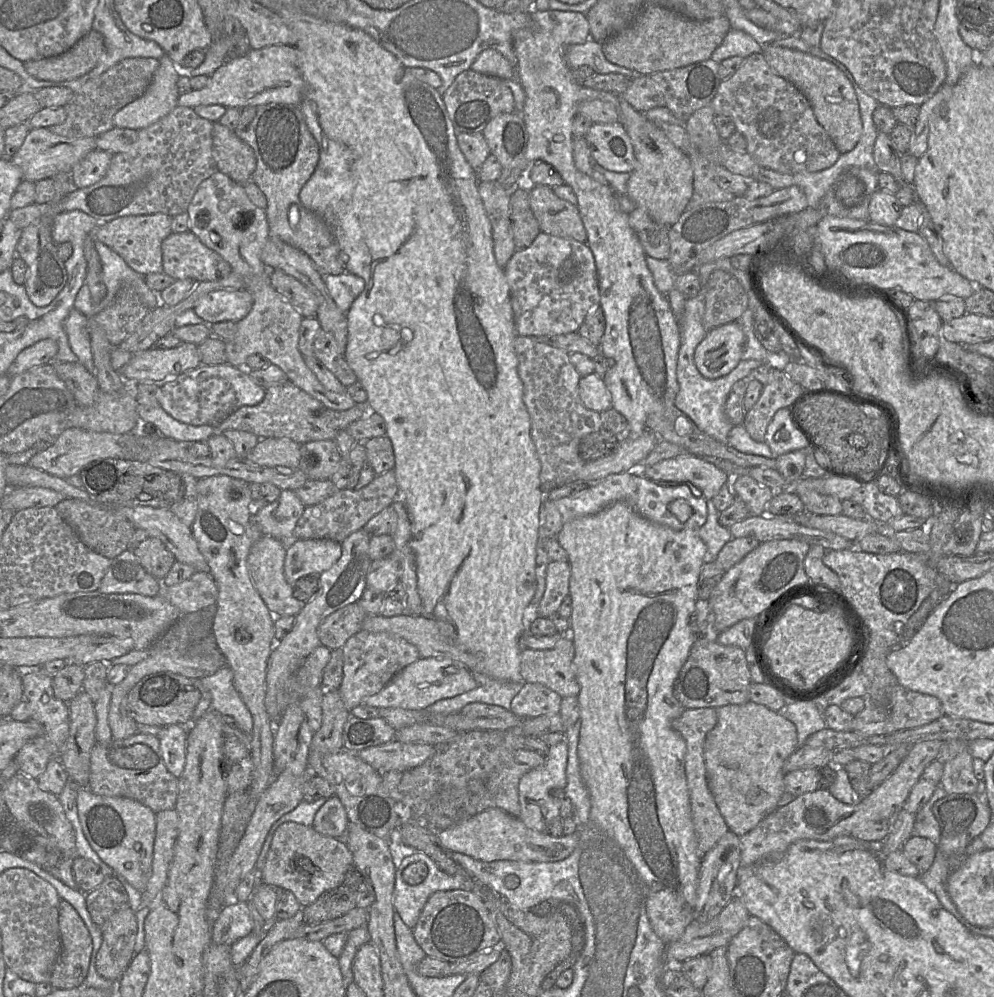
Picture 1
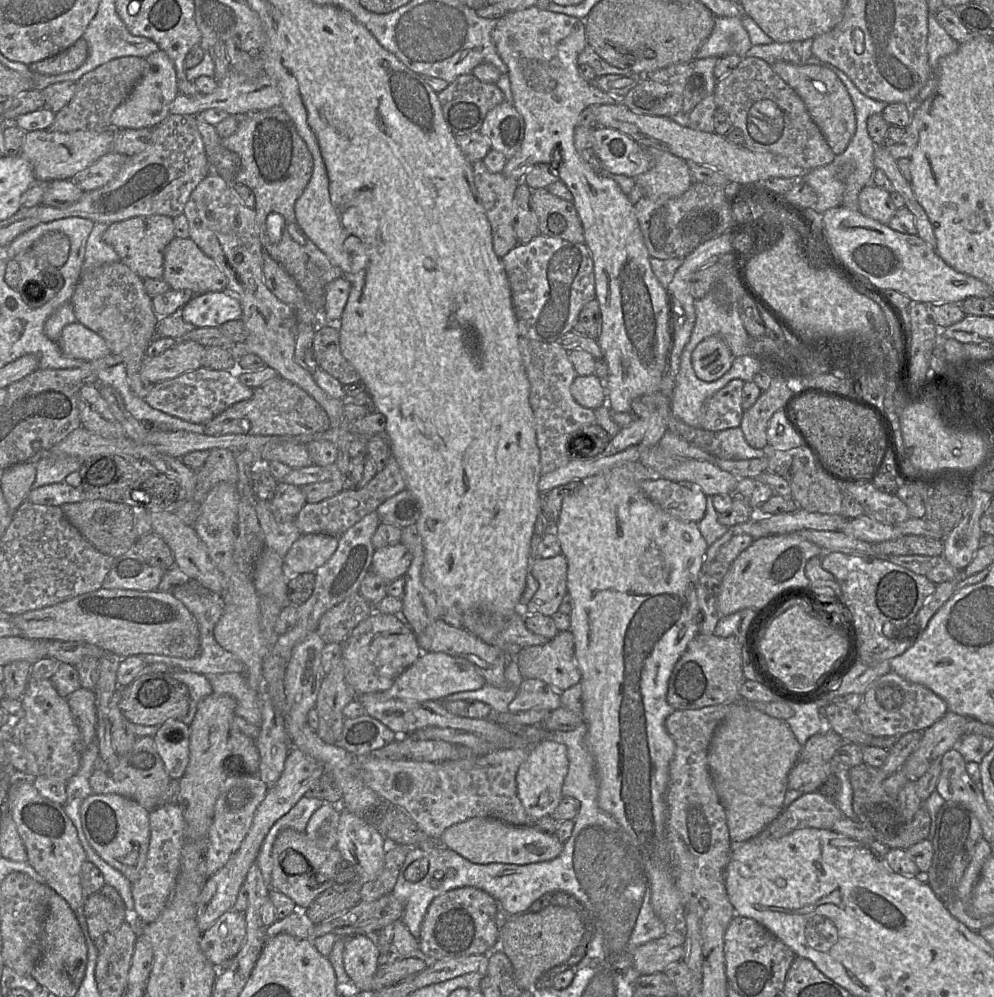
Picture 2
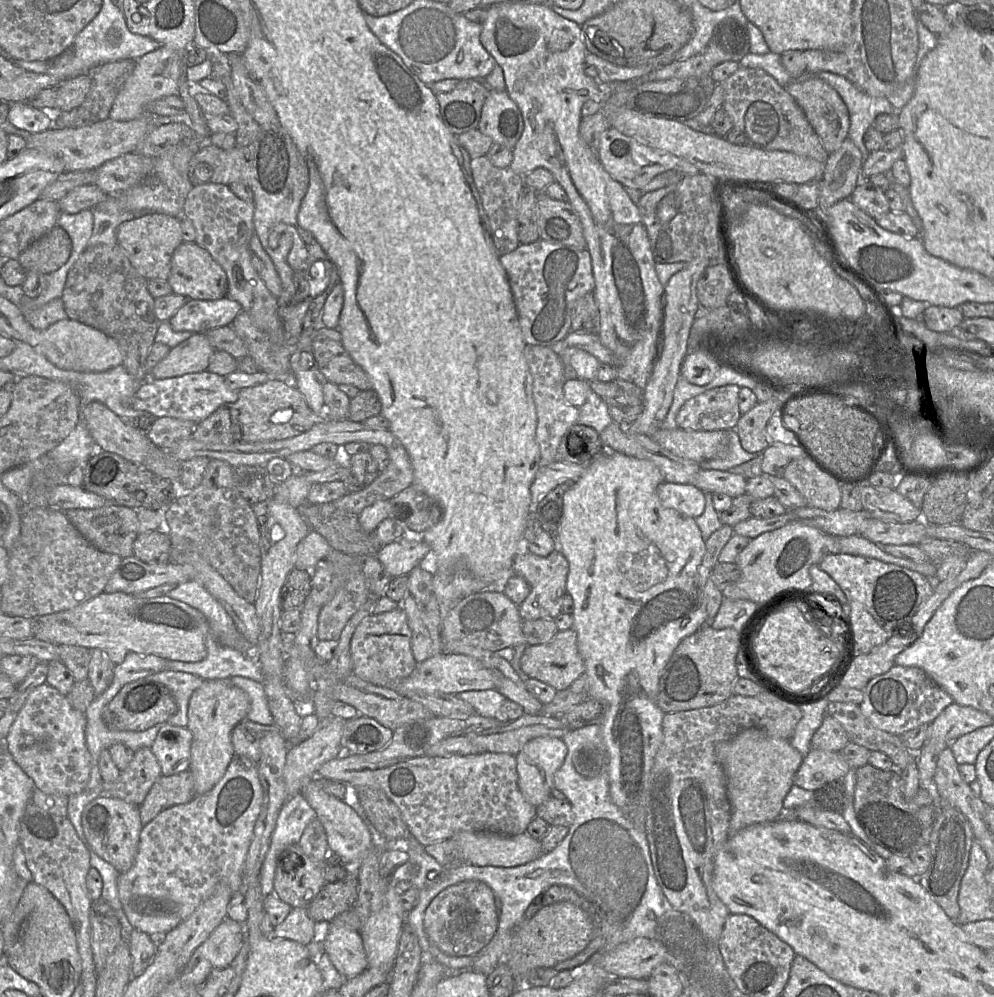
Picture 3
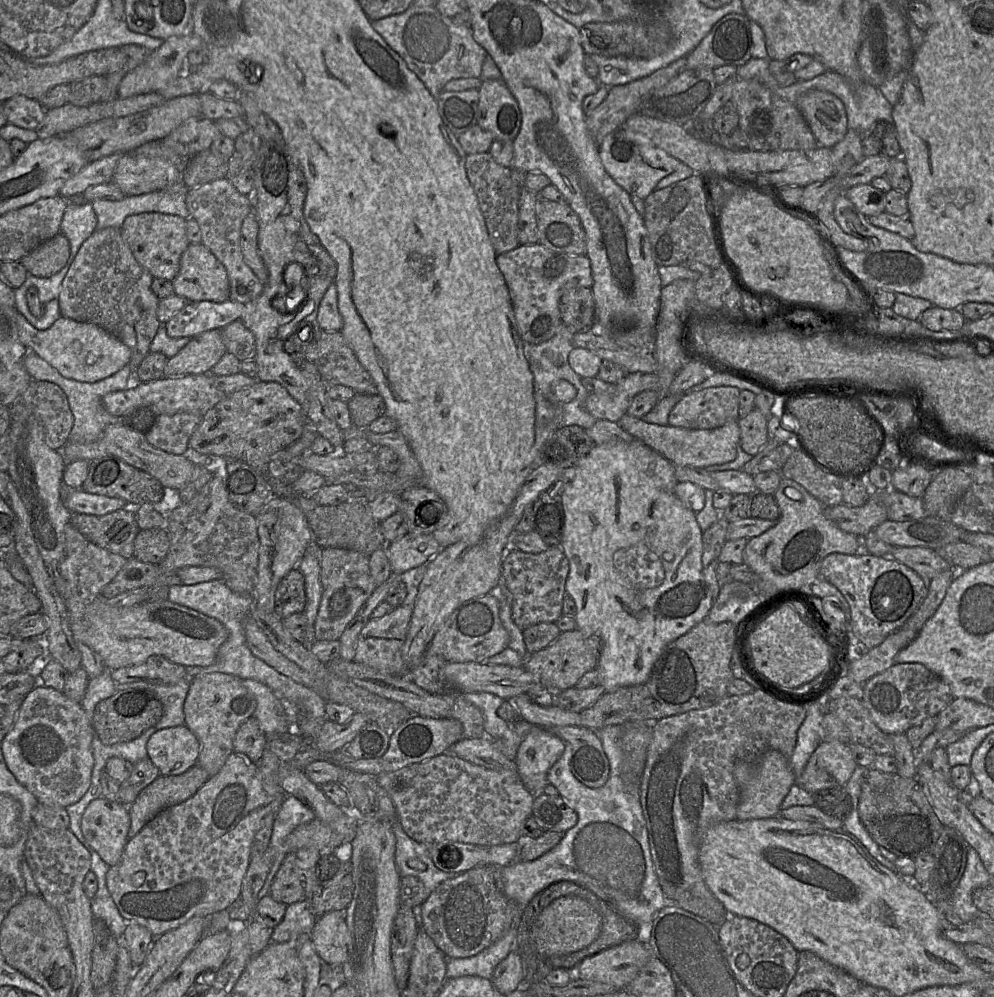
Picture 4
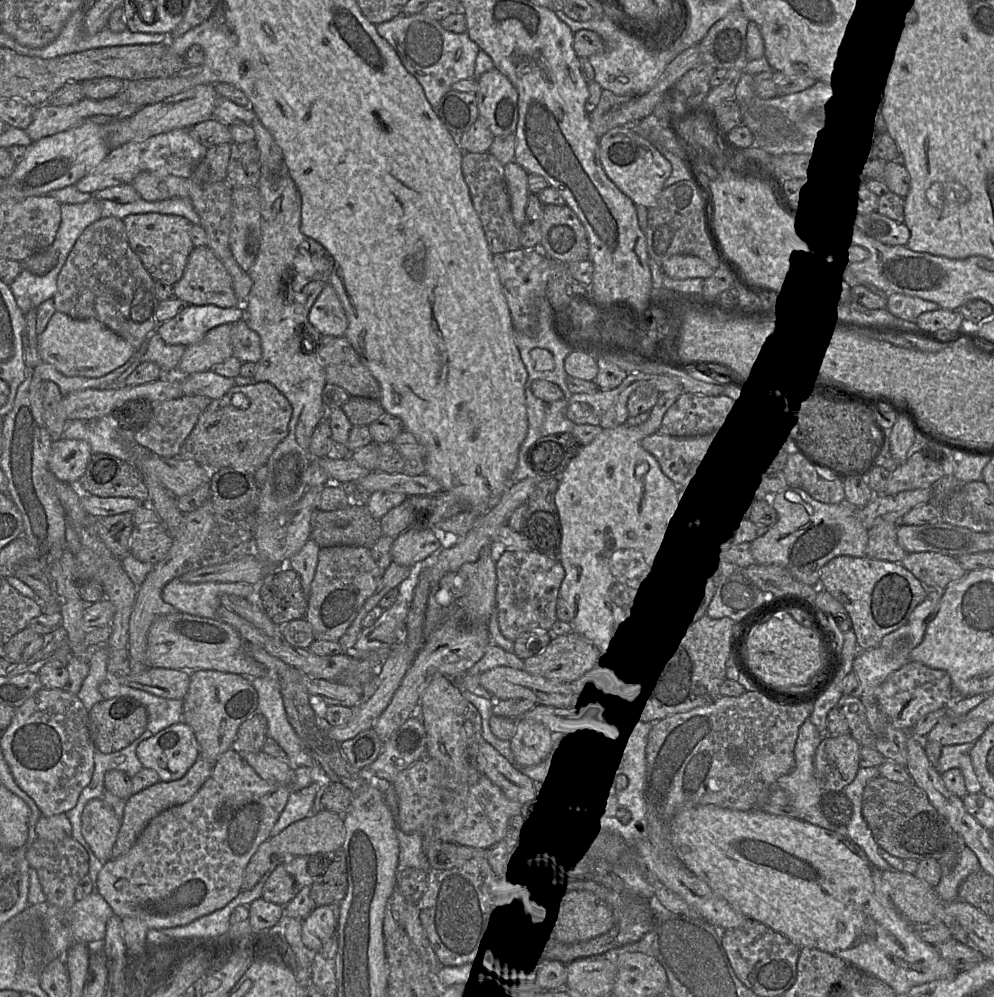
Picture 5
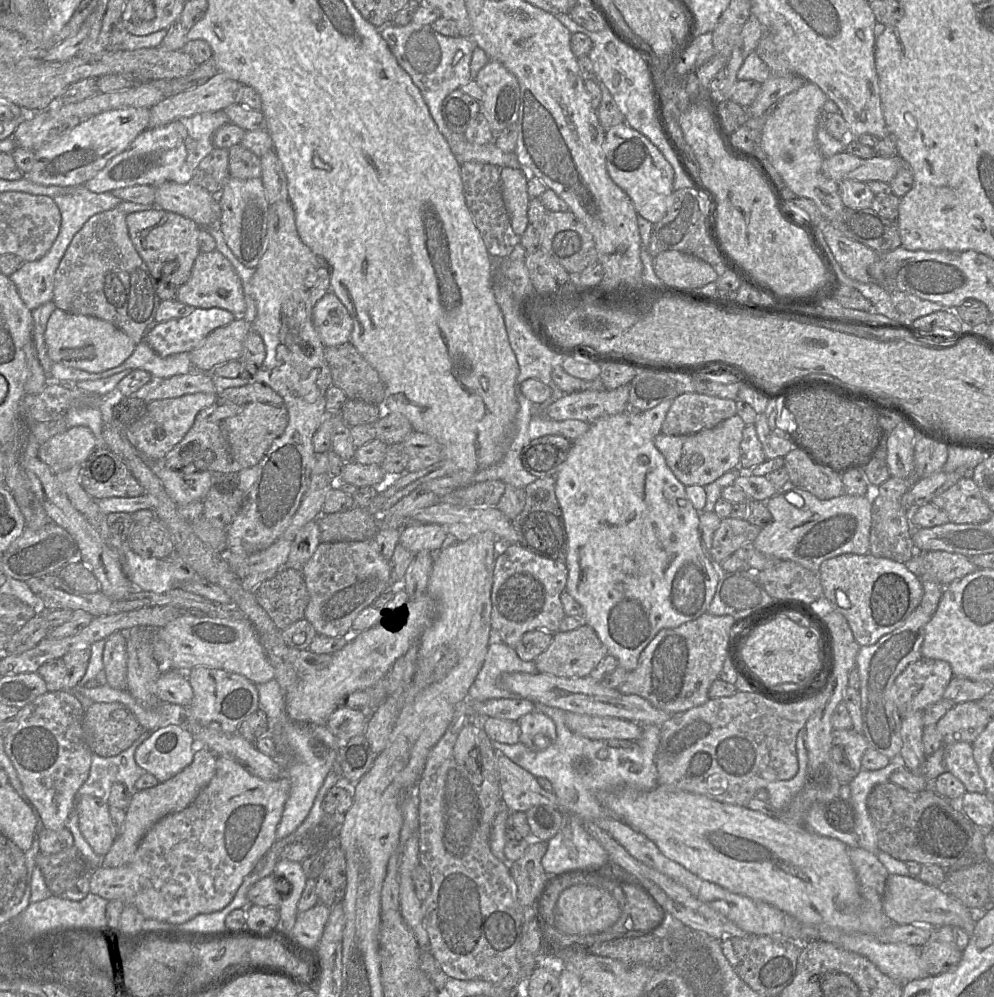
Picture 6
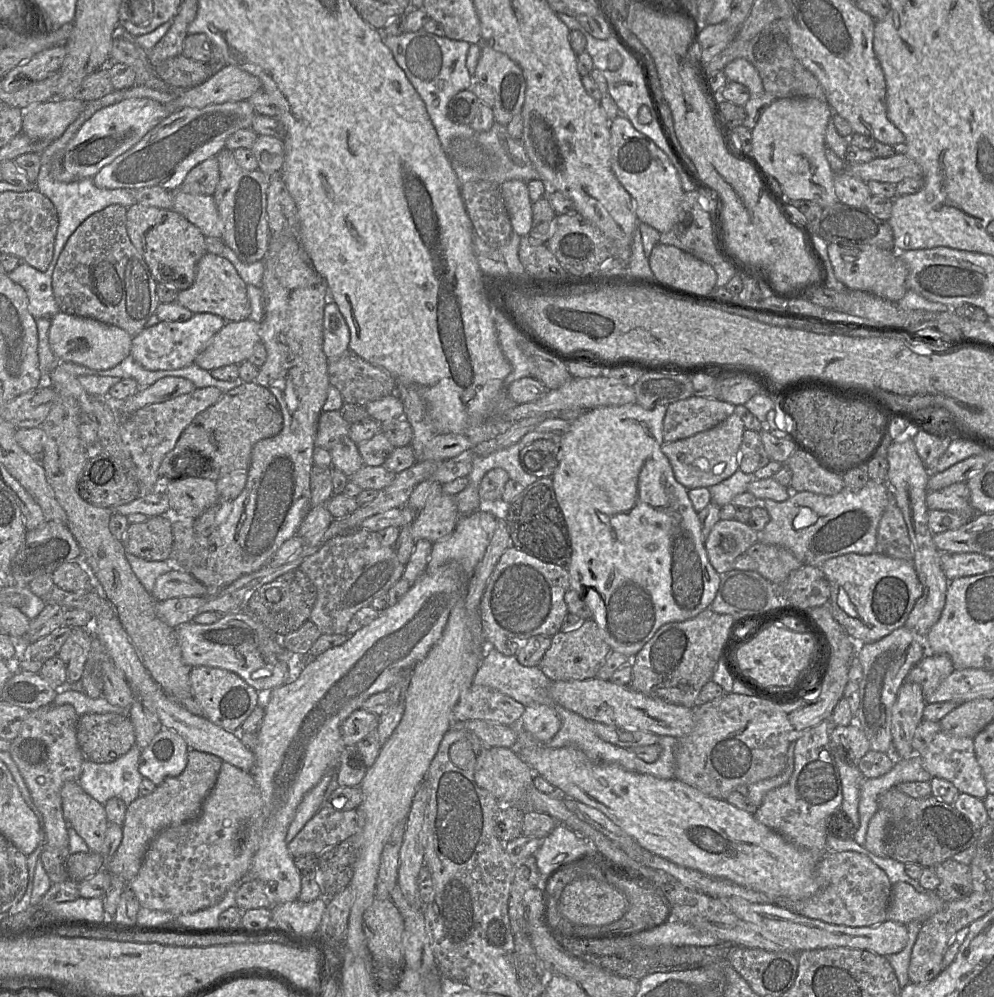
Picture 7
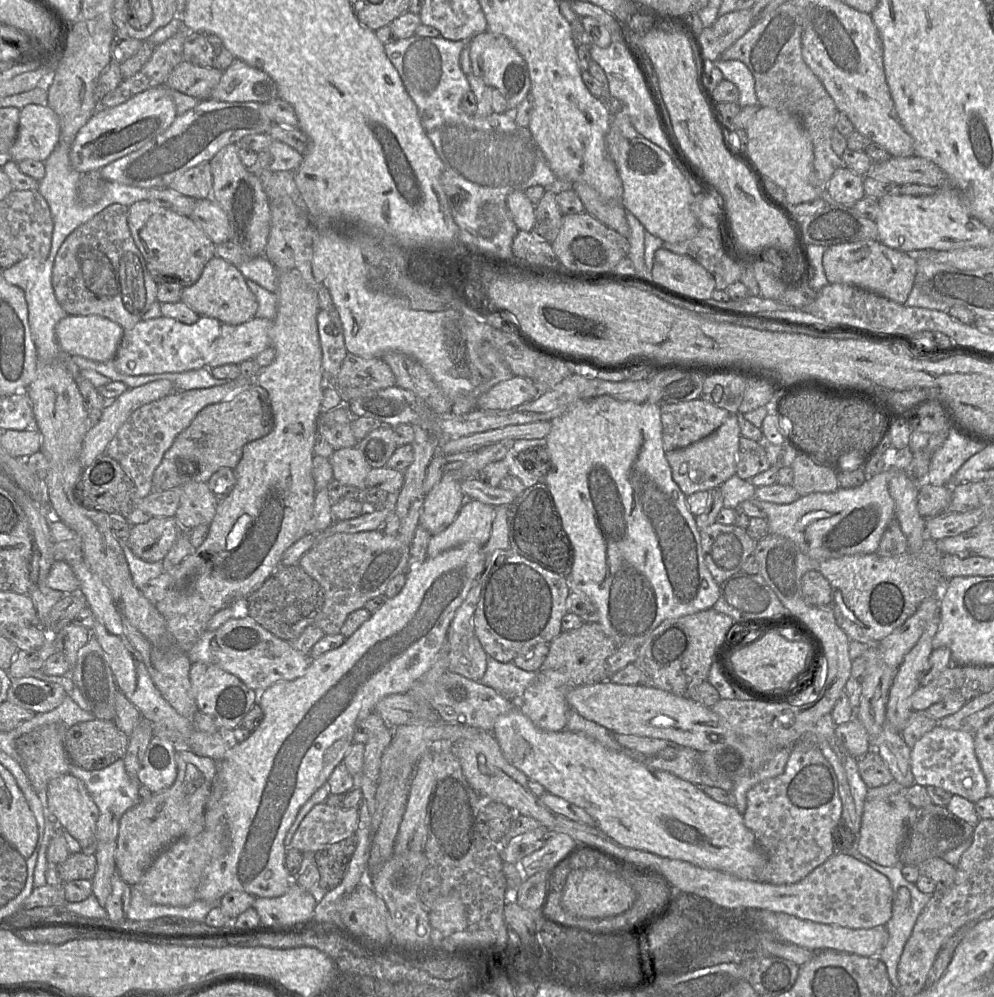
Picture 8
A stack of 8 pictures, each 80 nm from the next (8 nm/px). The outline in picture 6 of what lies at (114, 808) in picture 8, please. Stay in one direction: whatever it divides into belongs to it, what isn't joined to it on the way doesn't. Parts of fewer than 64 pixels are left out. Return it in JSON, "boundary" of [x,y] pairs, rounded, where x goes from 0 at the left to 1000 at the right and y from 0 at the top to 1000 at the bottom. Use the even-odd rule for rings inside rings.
{"boundary":[[[145,733],[128,752],[117,758],[102,759],[93,756],[90,778],[80,789],[77,801],[86,797],[108,801],[116,785],[125,786],[135,797],[138,794],[137,783],[146,775],[136,762],[136,754],[152,736]]]}

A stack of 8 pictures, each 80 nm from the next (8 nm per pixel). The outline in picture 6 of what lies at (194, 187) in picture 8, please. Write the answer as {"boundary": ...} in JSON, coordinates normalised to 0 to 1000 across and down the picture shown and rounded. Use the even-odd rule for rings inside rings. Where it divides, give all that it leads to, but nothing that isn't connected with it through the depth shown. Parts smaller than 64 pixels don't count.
{"boundary":[[[215,148],[198,168],[193,183],[219,196],[230,179],[230,152]]]}

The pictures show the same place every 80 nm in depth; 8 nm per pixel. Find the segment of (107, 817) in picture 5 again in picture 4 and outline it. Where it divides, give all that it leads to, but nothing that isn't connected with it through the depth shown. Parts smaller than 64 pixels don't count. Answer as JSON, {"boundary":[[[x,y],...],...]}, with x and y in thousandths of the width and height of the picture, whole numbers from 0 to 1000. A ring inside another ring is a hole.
{"boundary":[[[105,799],[93,802],[81,821],[87,844],[111,870],[123,861],[131,827],[130,809]]]}

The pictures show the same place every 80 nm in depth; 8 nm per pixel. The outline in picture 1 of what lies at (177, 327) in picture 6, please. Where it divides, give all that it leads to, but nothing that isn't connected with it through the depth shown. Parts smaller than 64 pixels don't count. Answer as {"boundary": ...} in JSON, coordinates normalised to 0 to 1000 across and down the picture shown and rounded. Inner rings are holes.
{"boundary":[[[247,289],[216,291],[203,298],[194,308],[205,325],[240,323],[253,312],[255,298]]]}

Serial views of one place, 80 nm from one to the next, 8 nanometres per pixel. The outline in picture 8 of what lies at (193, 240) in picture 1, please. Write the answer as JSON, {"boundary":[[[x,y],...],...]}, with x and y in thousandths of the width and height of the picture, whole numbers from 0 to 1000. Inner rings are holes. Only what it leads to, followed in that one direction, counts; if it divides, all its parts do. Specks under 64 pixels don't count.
{"boundary":[[[215,257],[206,266],[200,280],[183,290],[182,302],[200,317],[218,320],[222,325],[241,326],[255,320],[260,310],[259,300],[247,285],[239,269],[227,261]]]}

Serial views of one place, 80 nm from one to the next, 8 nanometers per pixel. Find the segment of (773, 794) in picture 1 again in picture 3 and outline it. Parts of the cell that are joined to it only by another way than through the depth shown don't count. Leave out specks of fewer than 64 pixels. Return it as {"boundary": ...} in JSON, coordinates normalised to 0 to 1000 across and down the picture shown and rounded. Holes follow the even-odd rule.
{"boundary":[[[754,730],[724,744],[719,756],[731,781],[735,808],[733,839],[754,827],[779,823],[787,818],[788,803],[809,761],[795,743],[775,739],[763,730]]]}

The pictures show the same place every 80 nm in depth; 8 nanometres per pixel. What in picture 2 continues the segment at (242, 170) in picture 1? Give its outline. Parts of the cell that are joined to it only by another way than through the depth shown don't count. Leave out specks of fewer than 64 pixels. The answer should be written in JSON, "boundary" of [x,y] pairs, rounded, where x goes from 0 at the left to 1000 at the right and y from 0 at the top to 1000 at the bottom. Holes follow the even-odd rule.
{"boundary":[[[201,114],[196,116],[212,166],[212,174],[217,174],[226,182],[235,184],[242,169],[241,156],[224,145],[224,139],[218,133],[217,126],[208,123]]]}

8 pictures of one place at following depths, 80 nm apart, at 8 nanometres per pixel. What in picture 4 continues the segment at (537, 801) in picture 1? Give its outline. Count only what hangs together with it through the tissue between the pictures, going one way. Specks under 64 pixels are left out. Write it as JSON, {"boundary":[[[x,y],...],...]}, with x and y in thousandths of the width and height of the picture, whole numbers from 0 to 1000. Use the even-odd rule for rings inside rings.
{"boundary":[[[537,728],[524,744],[518,759],[519,772],[528,790],[537,798],[552,786],[550,774],[567,750],[567,743],[553,730],[542,728]]]}

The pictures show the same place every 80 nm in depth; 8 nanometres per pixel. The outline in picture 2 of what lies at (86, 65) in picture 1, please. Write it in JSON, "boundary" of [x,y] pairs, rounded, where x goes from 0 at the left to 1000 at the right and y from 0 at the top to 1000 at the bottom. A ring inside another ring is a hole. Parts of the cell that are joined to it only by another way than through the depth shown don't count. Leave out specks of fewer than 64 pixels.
{"boundary":[[[82,37],[66,50],[55,56],[29,65],[32,72],[44,75],[57,75],[79,68],[90,54],[89,44]]]}

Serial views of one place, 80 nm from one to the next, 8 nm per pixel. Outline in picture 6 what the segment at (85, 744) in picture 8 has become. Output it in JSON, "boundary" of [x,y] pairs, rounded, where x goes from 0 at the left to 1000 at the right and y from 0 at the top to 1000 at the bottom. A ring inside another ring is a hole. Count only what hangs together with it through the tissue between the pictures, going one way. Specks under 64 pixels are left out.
{"boundary":[[[94,705],[82,722],[84,740],[93,756],[114,759],[128,752],[145,734],[124,706]]]}

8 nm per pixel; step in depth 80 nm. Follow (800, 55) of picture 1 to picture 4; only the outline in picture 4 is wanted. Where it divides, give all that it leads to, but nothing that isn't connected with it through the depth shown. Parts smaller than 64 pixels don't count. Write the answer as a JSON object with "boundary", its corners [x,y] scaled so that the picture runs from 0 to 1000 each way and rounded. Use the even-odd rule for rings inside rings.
{"boundary":[[[814,90],[801,102],[823,147],[837,148],[852,133],[852,115],[848,102],[839,94],[826,90]]]}

